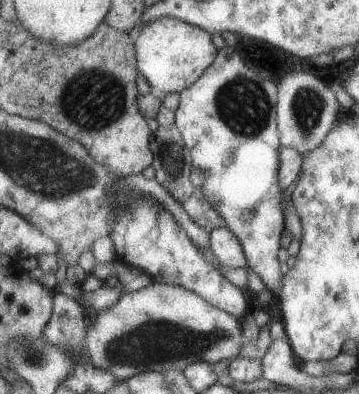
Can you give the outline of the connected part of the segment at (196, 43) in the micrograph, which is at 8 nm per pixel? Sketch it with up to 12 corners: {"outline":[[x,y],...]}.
{"outline":[[175,17],[132,30],[152,89],[185,90],[215,62],[207,30]]}

